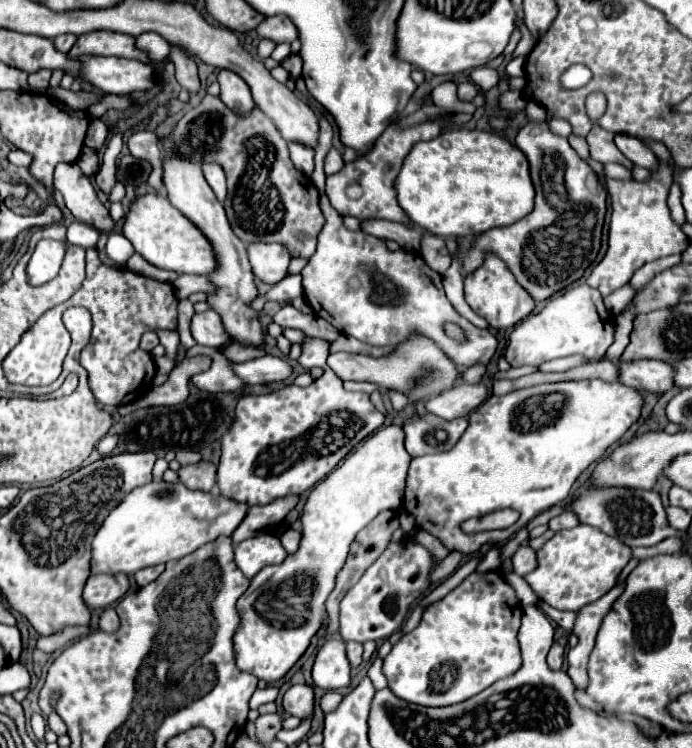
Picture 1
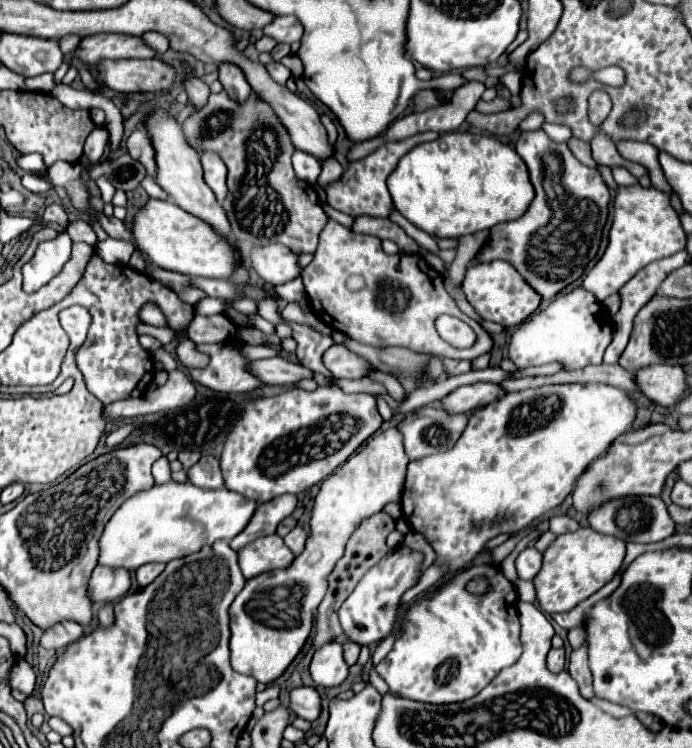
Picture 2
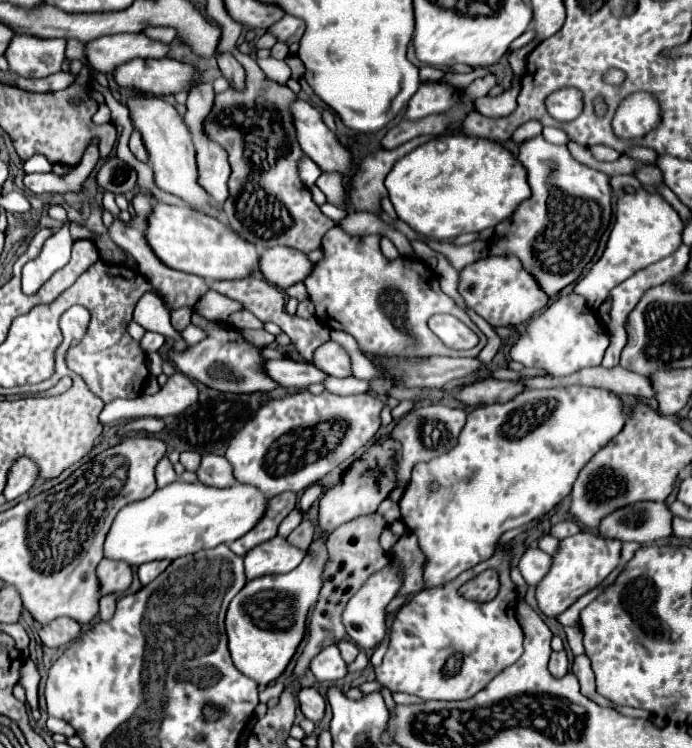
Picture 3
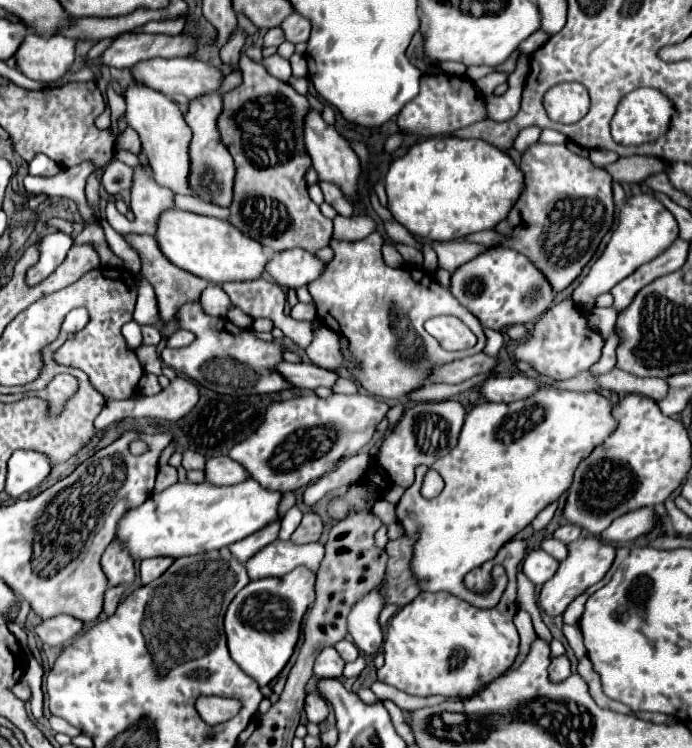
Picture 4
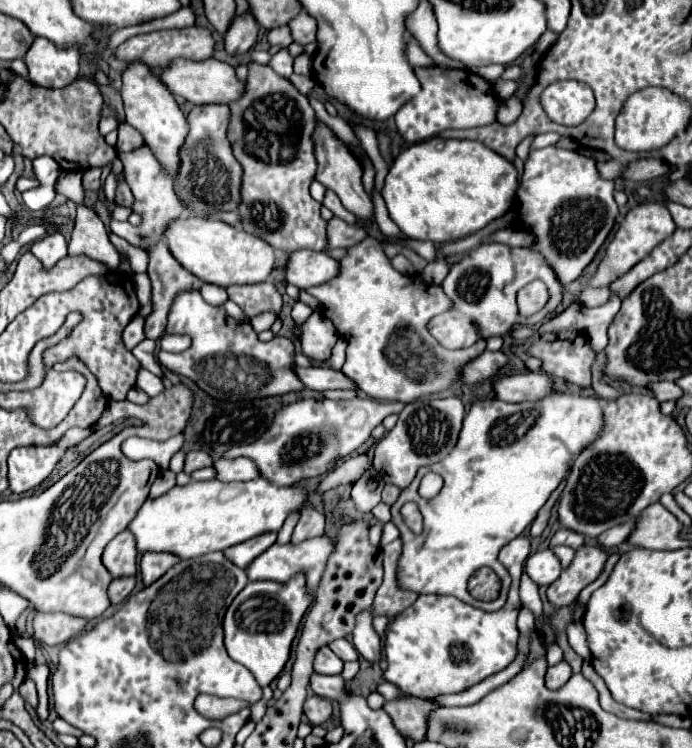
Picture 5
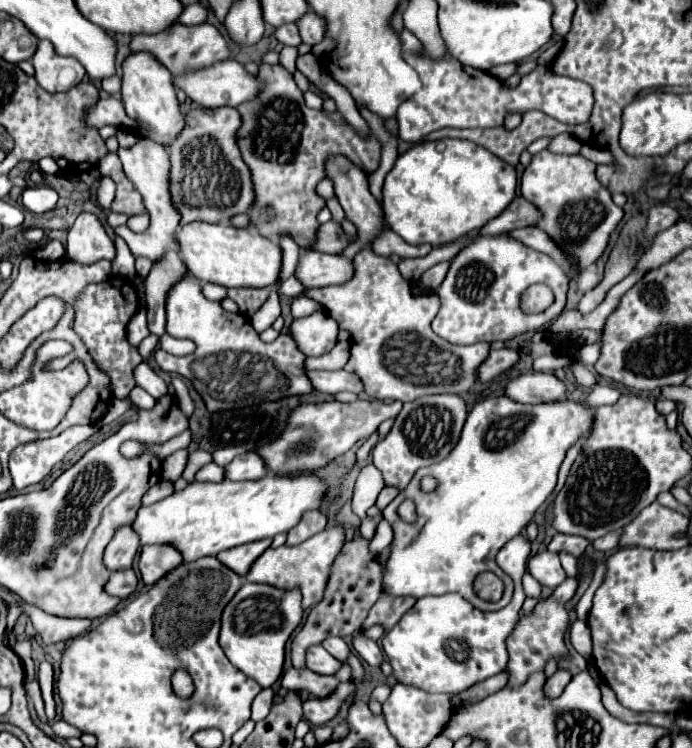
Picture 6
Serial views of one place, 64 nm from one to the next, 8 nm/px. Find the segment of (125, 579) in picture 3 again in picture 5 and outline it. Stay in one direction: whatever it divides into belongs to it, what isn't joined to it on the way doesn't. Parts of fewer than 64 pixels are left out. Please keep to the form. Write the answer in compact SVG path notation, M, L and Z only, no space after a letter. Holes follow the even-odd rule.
M124 530L110 544L106 546L102 554L102 562L106 570L112 574L112 578L124 578L136 574L136 542L134 536Z

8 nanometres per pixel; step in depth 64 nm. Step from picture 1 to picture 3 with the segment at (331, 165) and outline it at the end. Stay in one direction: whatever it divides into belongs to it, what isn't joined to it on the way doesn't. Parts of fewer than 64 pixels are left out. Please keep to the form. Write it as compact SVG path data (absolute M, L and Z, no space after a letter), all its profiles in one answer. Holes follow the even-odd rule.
M322 172L316 186L326 194L328 202L344 208L344 176L340 172Z

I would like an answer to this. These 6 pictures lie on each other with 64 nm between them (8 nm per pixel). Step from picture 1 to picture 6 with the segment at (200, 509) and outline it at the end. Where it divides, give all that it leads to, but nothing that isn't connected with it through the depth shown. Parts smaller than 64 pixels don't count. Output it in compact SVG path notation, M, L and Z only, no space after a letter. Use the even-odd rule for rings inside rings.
M272 474L254 482L190 482L184 490L138 510L132 530L140 536L140 546L170 544L186 562L202 556L216 556L222 550L254 540L274 538L300 522L300 516L320 506L324 484L316 474L276 478Z

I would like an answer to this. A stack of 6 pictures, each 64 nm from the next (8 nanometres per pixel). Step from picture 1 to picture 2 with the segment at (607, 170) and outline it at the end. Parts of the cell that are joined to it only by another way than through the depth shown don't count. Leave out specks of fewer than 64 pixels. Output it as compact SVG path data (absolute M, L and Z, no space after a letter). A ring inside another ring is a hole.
M612 166L612 176L618 186L632 186L632 184L638 184L638 180L636 180L626 168L620 168L620 166Z

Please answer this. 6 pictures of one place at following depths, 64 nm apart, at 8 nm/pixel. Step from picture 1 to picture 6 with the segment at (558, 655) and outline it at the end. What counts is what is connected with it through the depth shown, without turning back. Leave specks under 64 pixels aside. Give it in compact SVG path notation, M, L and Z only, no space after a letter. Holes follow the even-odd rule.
M556 670L544 684L544 692L548 694L548 698L556 698L562 694L564 686L570 682L572 674L568 670Z

